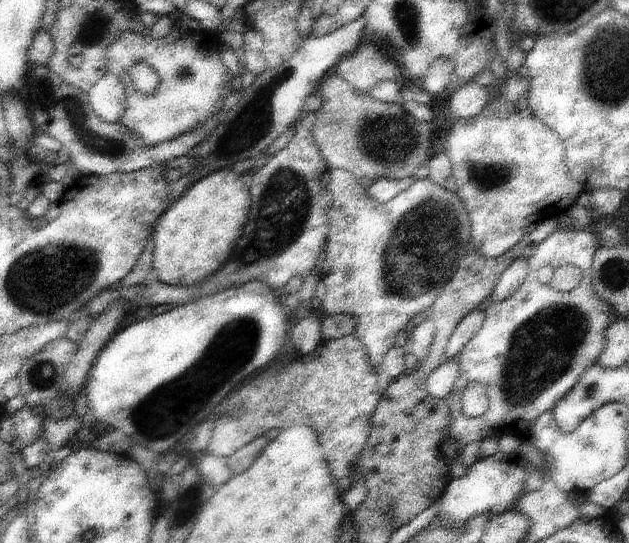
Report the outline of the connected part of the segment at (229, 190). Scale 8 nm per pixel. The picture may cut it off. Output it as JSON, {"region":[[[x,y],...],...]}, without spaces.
{"region":[[[219,169],[207,177],[201,177],[197,183],[189,185],[185,189],[185,195],[171,203],[171,207],[157,219],[153,225],[153,239],[155,239],[155,251],[153,251],[153,267],[159,275],[159,279],[165,285],[173,287],[199,287],[203,285],[211,275],[215,275],[225,261],[229,259],[235,243],[239,241],[239,235],[243,231],[243,225],[249,217],[251,207],[251,195],[241,177],[233,173],[233,169]]]}

